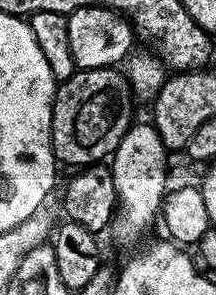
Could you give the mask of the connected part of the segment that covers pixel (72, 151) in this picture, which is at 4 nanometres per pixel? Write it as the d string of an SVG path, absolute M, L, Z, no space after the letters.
M118 67L85 68L75 71L69 79L55 89L55 101L51 103L51 148L60 165L86 166L106 161L114 153L121 138L133 123L131 117L133 93L127 77Z

